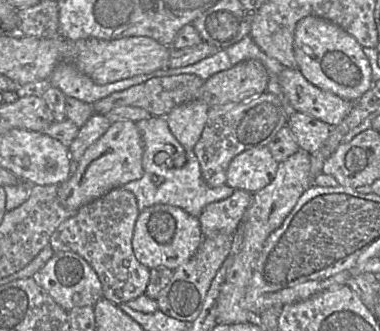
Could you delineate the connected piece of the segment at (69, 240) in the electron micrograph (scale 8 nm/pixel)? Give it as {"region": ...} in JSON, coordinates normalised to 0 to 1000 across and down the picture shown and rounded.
{"region":[[[303,568],[274,592],[208,628],[195,653],[168,668],[132,719],[142,764],[187,758],[224,782],[253,822],[271,897],[313,921],[382,888],[395,813],[355,776],[347,719],[368,647],[350,583]]]}

